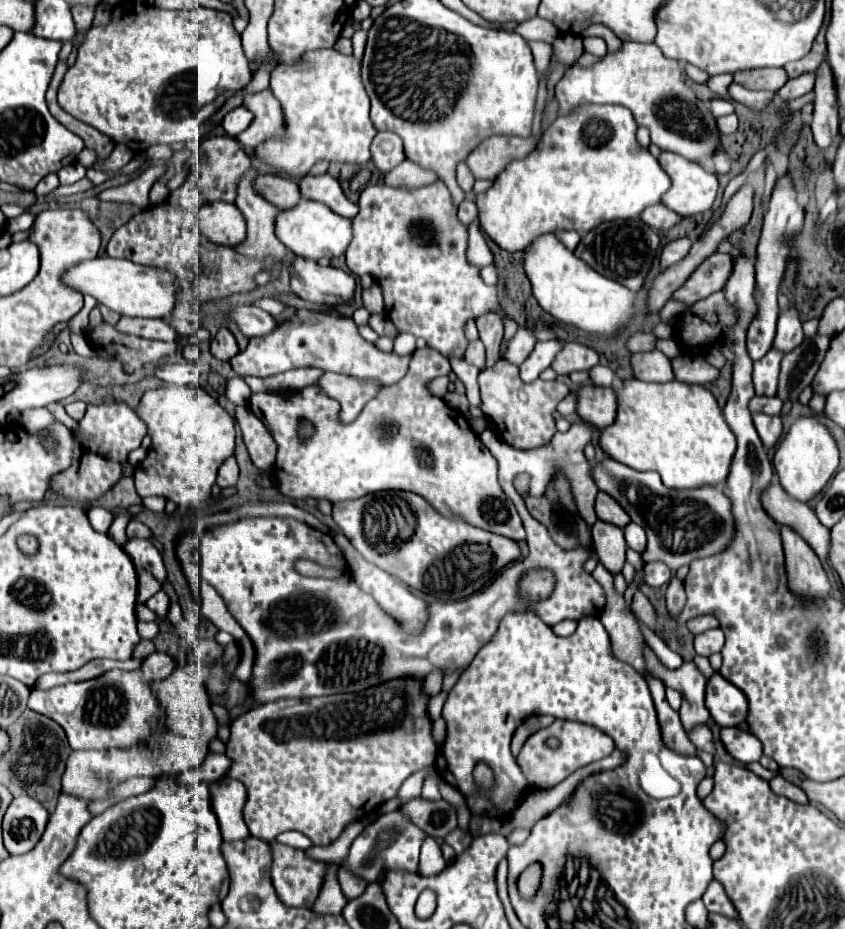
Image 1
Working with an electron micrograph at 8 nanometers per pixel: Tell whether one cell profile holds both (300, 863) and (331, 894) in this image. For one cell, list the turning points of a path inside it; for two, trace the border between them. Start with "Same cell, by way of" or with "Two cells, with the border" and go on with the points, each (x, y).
Two cells, with the border (312, 909), (313, 904), (317, 901), (317, 898), (321, 893), (321, 888), (328, 870), (328, 863)

